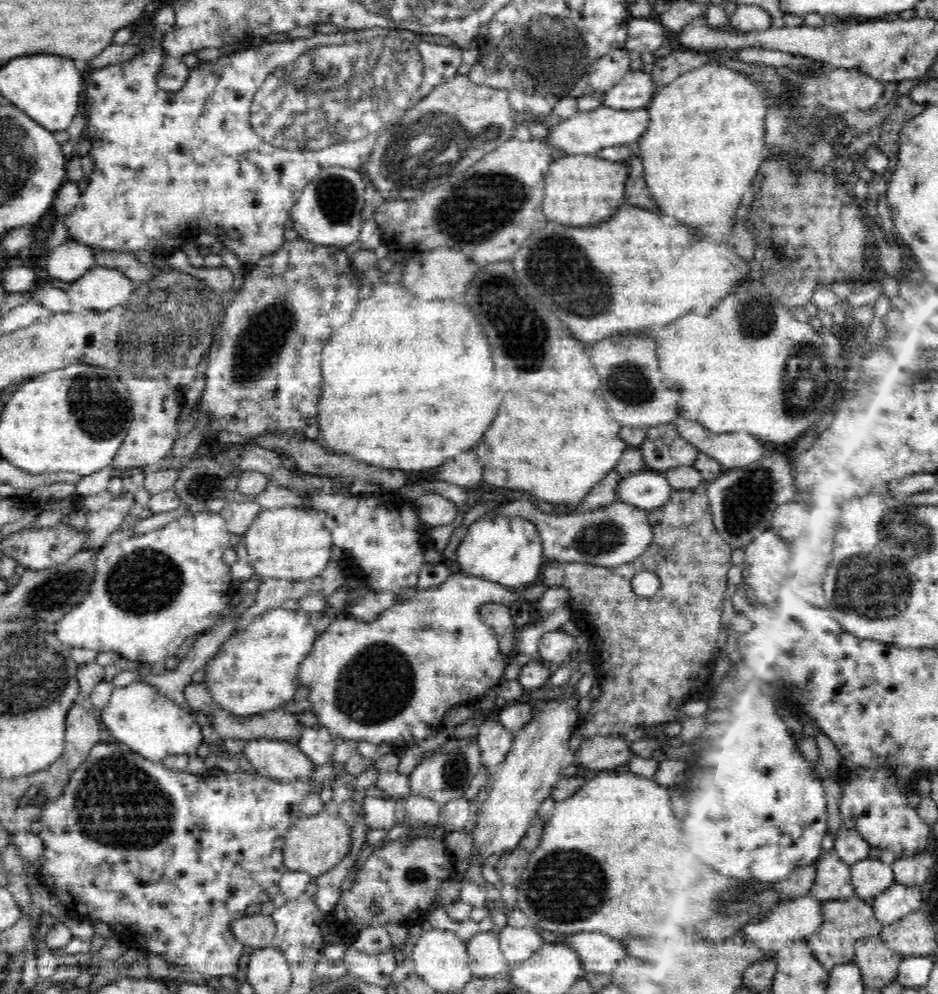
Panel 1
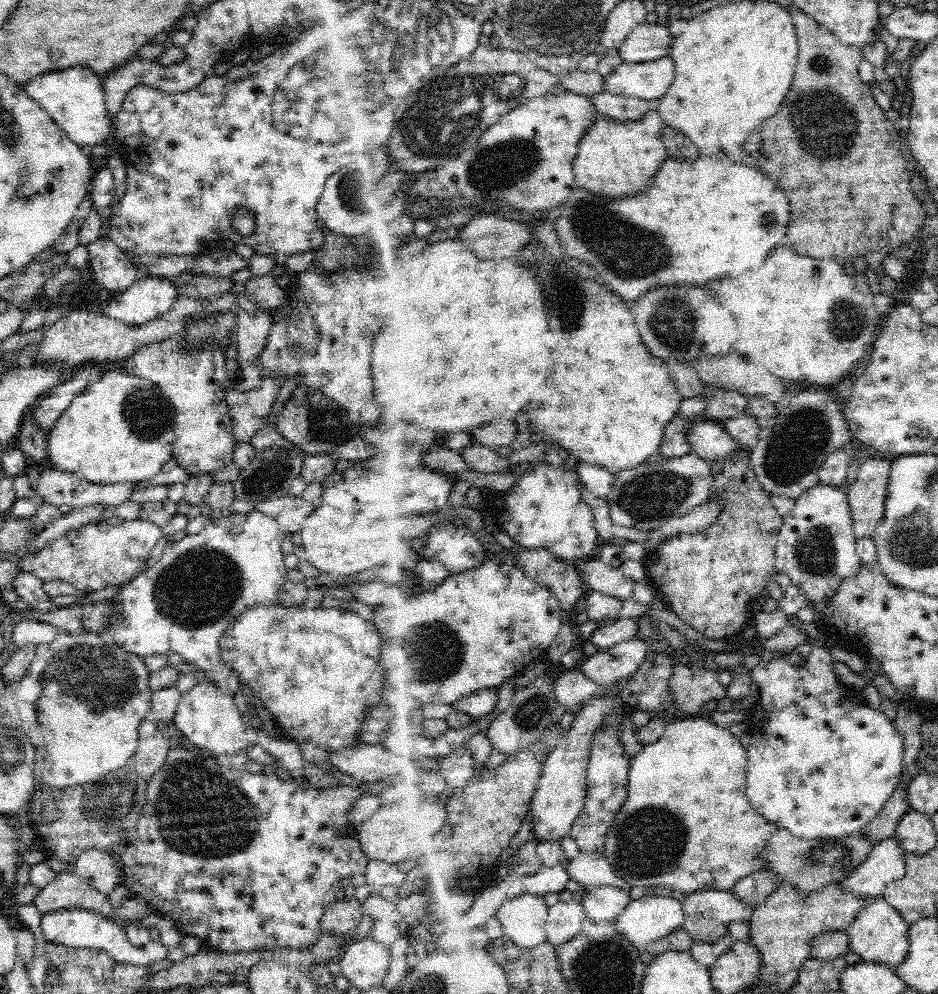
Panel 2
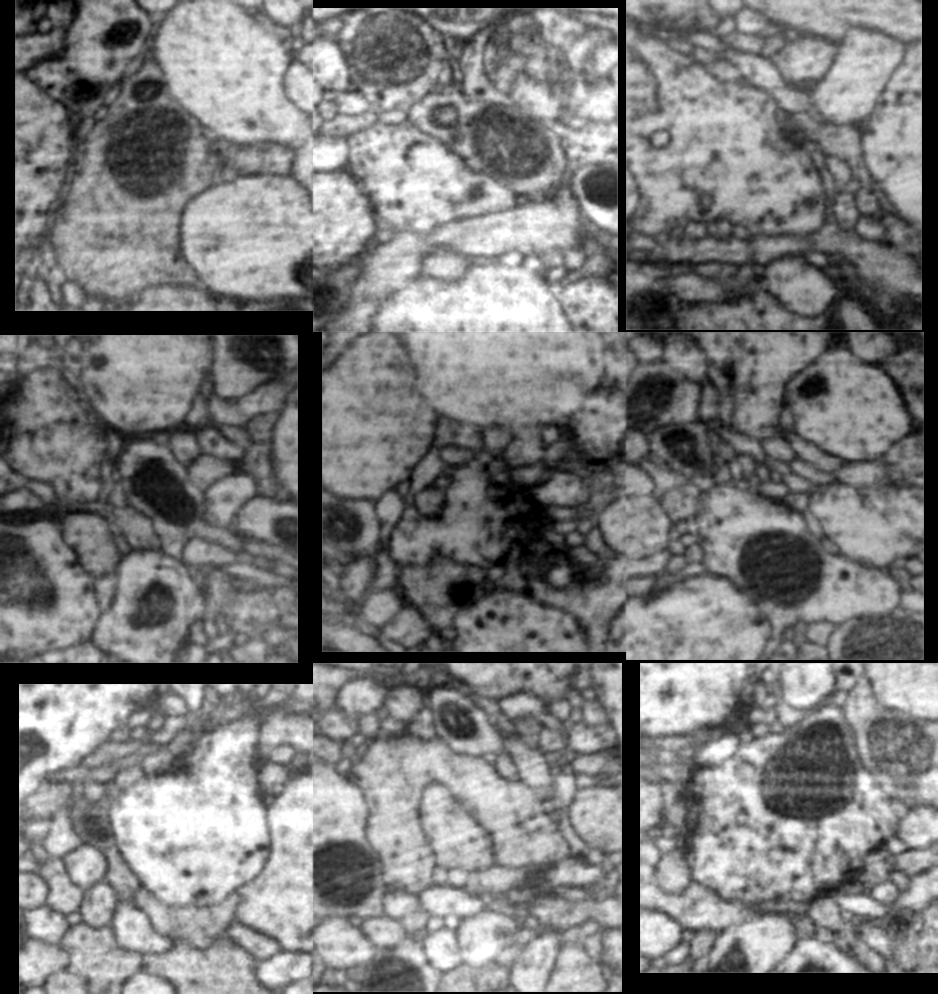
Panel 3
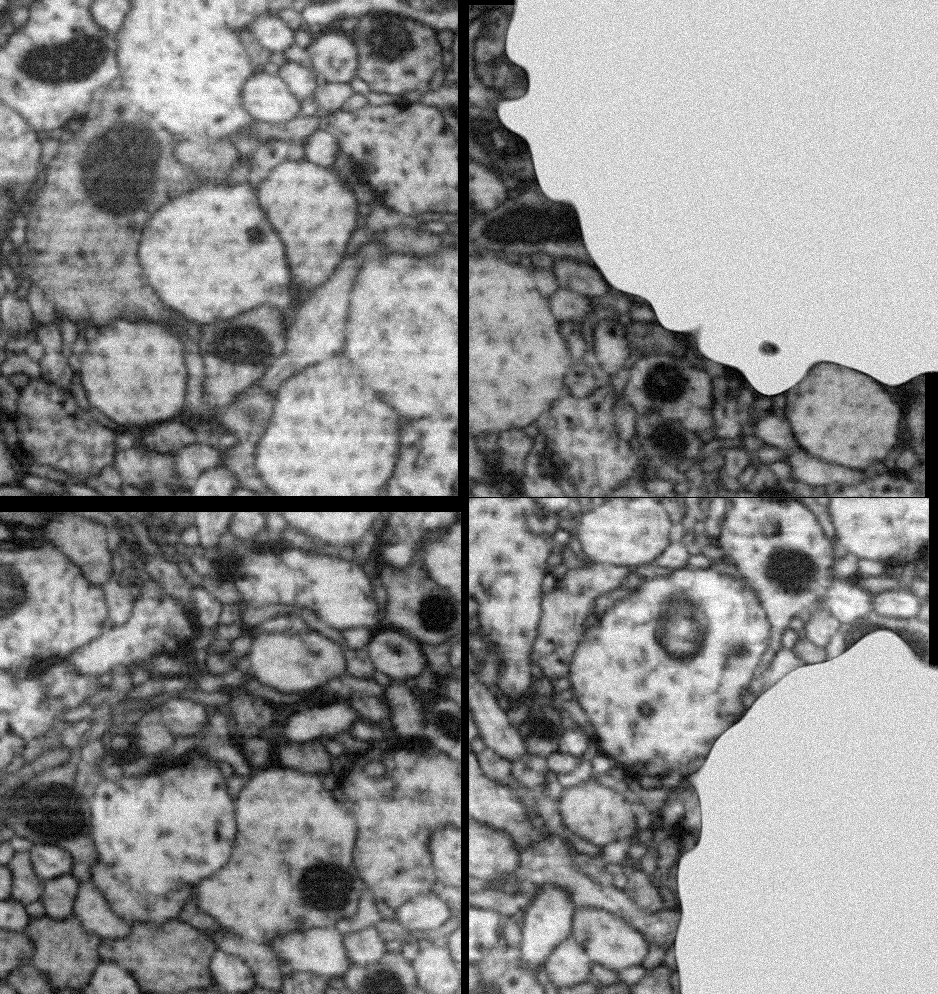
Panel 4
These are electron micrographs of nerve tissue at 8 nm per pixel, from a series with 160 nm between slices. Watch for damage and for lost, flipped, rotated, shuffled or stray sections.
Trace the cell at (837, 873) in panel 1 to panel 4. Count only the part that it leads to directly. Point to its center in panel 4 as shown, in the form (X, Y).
(57, 896)

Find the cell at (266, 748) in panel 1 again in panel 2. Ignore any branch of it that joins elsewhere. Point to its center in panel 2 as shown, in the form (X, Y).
(371, 763)

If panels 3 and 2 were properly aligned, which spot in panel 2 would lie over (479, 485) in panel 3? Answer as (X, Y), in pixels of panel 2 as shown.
(510, 470)

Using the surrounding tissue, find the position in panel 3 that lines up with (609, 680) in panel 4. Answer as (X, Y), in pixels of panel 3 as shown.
(614, 678)

